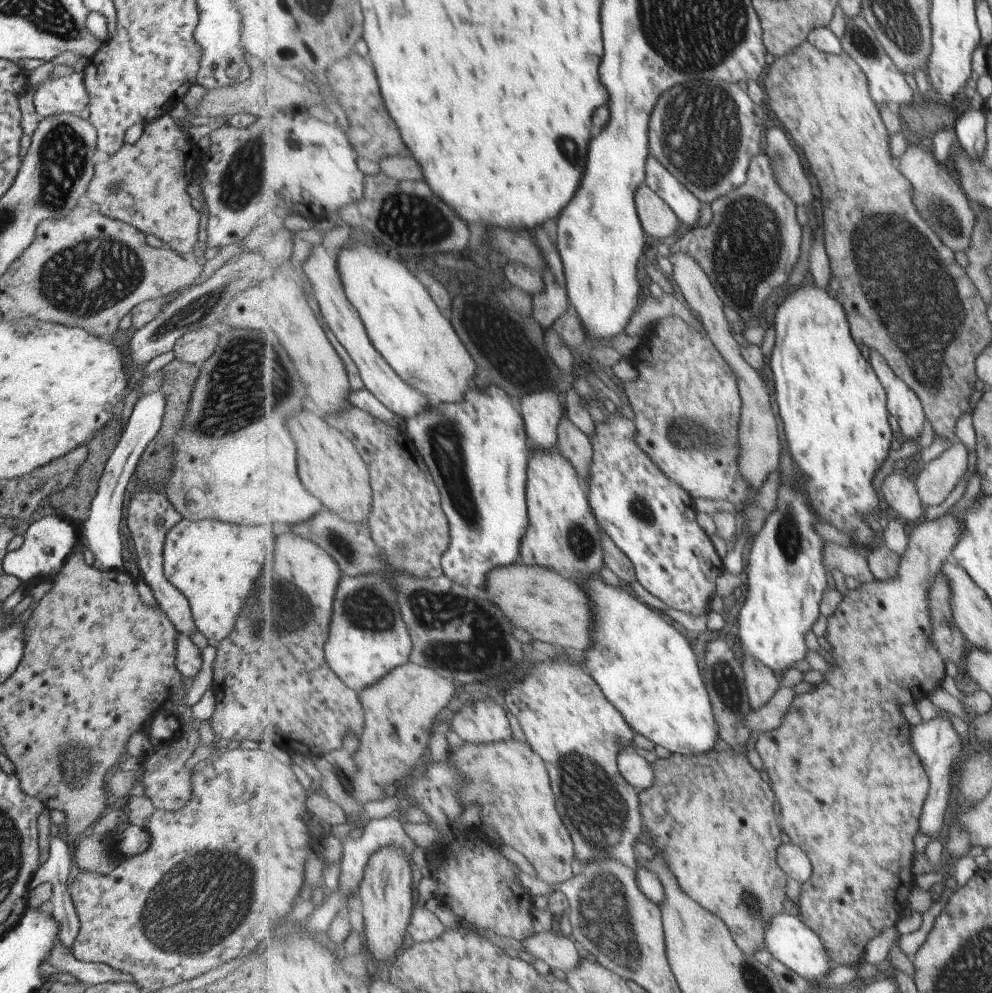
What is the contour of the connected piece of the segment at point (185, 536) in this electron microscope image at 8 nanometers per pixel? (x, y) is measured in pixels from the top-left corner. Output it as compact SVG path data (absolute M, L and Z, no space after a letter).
M181 517L181 520L164 536L162 546L163 574L165 580L175 587L185 597L190 608L190 616L195 629L203 635L208 646L217 648L221 640L225 640L227 634L231 634L237 614L243 612L246 607L249 590L255 586L253 580L261 570L261 564L265 560L265 548L271 548L271 564L273 564L273 548L275 548L275 530L265 530L263 526L235 526L219 520L199 520L189 522Z

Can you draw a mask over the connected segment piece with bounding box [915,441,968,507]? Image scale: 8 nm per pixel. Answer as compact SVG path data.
M954 441L924 466L915 482L925 507L940 505L947 498L967 468L967 456L967 446Z

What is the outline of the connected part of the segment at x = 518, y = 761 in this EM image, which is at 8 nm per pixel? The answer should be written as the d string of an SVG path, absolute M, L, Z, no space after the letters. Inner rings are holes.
M507 738L499 742L487 744L469 744L466 742L459 747L450 748L453 751L453 760L459 764L459 770L469 778L459 792L463 806L479 806L480 820L489 828L493 828L500 837L503 845L511 847L520 853L533 867L536 876L549 885L568 881L577 871L577 858L574 842L569 830L561 820L557 800L550 782L550 773L543 762L543 758L535 753L527 741L517 738Z

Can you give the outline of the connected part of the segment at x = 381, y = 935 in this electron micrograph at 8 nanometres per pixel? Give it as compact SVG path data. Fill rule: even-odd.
M397 846L374 850L360 887L359 907L364 920L366 947L377 964L399 950L413 918L413 901L411 858Z

